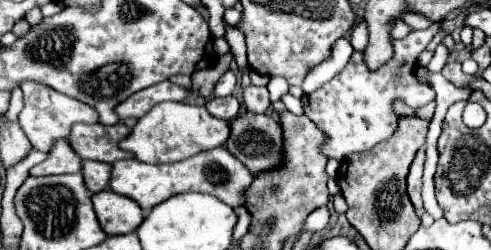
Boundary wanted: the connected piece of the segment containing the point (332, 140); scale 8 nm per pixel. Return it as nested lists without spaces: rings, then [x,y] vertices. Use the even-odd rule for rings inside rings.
[[[433,22],[425,30],[409,32],[409,36],[403,40],[393,40],[391,44],[395,54],[379,70],[369,70],[363,52],[353,52],[351,60],[341,70],[341,74],[323,84],[319,90],[305,94],[301,98],[305,116],[309,116],[315,122],[315,126],[327,136],[327,142],[321,146],[321,152],[327,158],[343,160],[351,152],[371,150],[375,144],[391,138],[391,134],[395,134],[397,130],[399,118],[403,118],[393,108],[395,100],[401,100],[409,108],[417,110],[435,98],[433,88],[421,84],[415,78],[415,70],[417,70],[417,56],[427,48],[427,44],[433,40],[439,28],[441,22]]]

